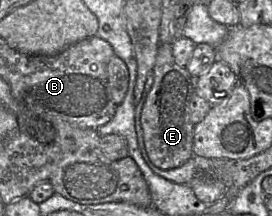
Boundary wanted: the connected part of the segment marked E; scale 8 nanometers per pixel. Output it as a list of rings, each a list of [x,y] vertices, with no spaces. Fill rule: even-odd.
[[[160,43],[153,69],[154,81],[141,114],[146,152],[156,167],[178,168],[194,156],[194,127],[190,100],[194,93],[193,76],[180,66],[174,56],[172,43]]]

